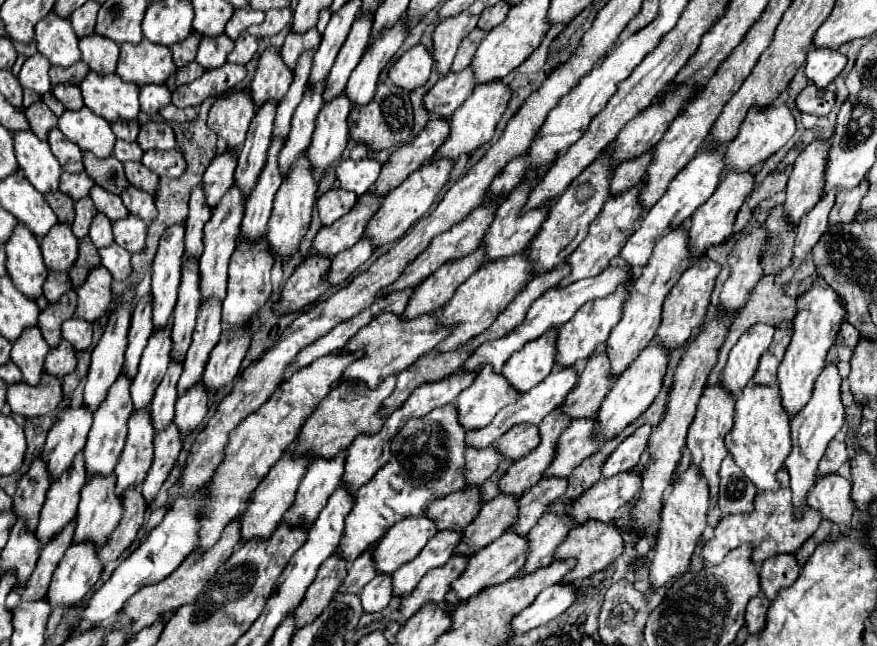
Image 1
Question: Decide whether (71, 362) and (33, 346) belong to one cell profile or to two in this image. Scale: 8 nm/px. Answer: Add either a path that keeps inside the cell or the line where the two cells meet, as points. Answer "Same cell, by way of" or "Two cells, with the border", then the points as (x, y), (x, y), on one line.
Two cells, with the border (45, 373), (44, 364), (46, 361), (46, 356), (48, 355), (48, 352), (50, 352), (51, 349)

